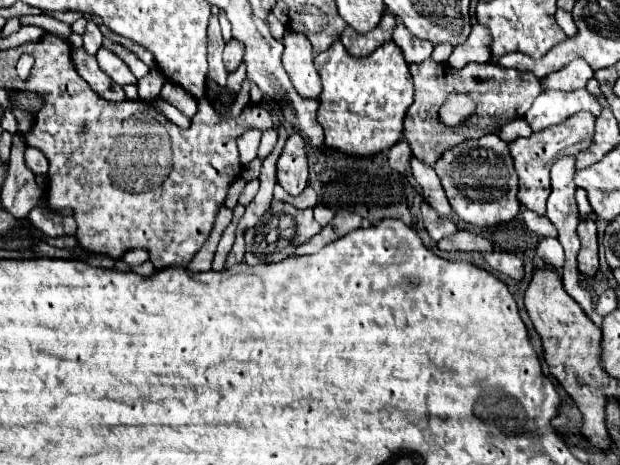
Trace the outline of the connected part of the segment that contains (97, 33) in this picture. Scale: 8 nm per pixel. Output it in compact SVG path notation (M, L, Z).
M87 20L87 28L85 28L85 34L83 34L83 48L85 48L91 56L95 56L97 50L101 48L101 40L103 40L101 30L99 30L91 20Z

